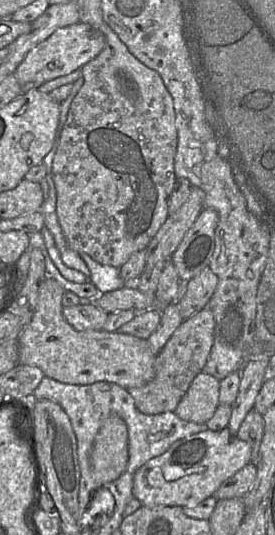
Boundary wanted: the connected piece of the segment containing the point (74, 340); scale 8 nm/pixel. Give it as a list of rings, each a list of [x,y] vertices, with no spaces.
[[[45,279],[41,284],[32,319],[18,336],[18,364],[38,367],[45,376],[66,384],[90,385],[103,381],[129,389],[149,382],[154,376],[154,364],[157,354],[153,353],[148,340],[119,331],[78,331],[74,329],[67,323],[62,314],[64,292],[64,288],[54,279]]]

